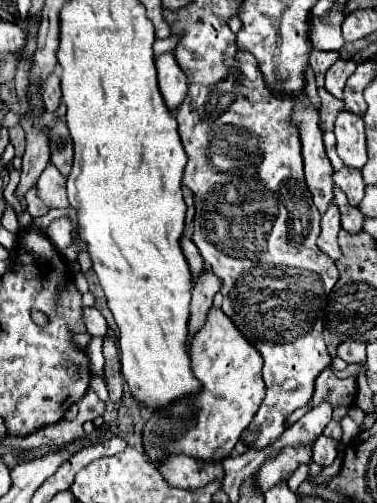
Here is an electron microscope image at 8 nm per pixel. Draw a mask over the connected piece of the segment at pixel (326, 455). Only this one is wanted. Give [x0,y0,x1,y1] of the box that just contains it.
[312,437,340,467]

